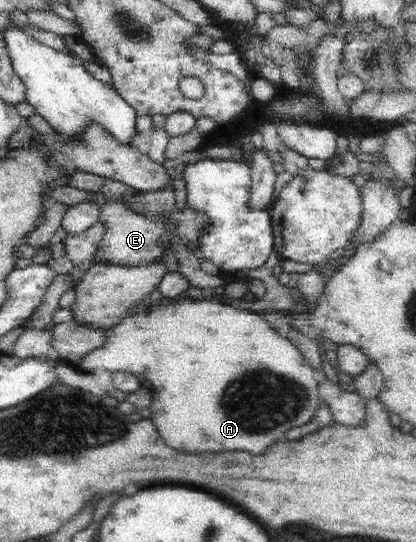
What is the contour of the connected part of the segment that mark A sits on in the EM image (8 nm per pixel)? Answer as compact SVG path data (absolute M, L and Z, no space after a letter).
M184 300L176 302L170 306L154 306L146 308L132 318L125 318L116 326L108 330L105 343L91 350L88 354L76 359L76 366L86 373L93 373L96 369L104 369L108 372L128 372L132 374L144 374L150 380L152 389L152 403L149 406L151 411L151 421L156 424L160 437L172 444L172 448L180 452L234 452L234 450L244 450L244 452L264 452L268 444L274 444L276 440L284 438L284 434L290 428L300 428L309 424L312 418L316 417L315 412L322 408L321 397L318 394L318 382L314 379L314 372L304 355L292 345L287 337L280 336L270 325L262 319L258 313L251 313L242 309L242 314L238 314L236 307L226 306L226 303L214 302L210 300Z

